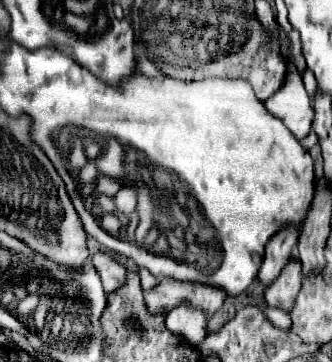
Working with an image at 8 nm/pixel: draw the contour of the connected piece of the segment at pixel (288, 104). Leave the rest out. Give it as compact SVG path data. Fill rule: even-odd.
M292 58L288 62L287 73L283 86L264 102L264 106L302 140L312 130L314 108Z

